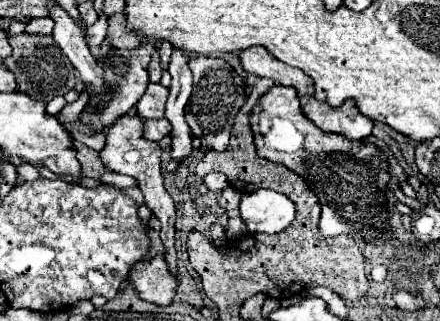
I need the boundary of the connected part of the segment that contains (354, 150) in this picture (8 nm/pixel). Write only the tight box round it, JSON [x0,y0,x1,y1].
[250,85,390,243]

